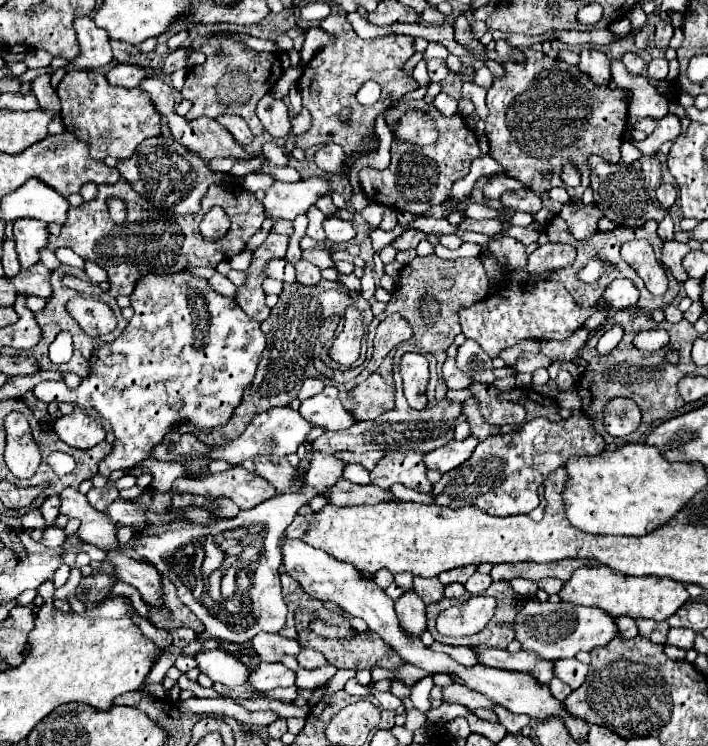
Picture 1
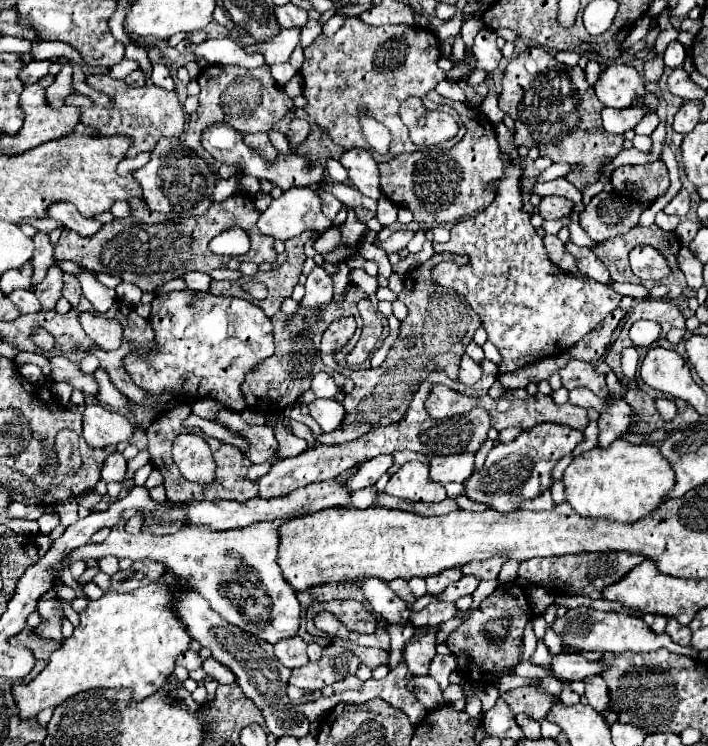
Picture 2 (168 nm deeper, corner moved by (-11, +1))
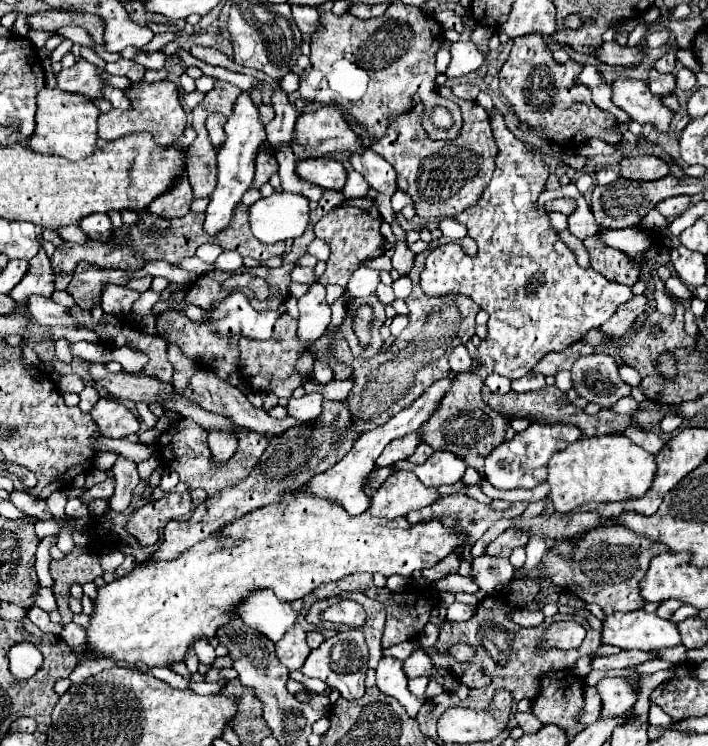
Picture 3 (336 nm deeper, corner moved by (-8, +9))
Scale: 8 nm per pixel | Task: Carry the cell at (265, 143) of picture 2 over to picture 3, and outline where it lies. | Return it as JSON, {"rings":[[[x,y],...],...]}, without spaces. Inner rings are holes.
{"rings":[[[260,149],[258,157],[256,157],[256,177],[252,181],[252,189],[260,189],[264,183],[268,183],[268,179],[278,171],[278,163],[276,157],[264,149]]]}

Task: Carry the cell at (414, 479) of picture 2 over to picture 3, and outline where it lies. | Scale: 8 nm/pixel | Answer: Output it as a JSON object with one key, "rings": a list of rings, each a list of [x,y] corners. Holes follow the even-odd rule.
{"rings":[[[396,471],[372,495],[368,511],[374,517],[392,521],[396,517],[406,517],[410,511],[432,505],[438,495],[438,489],[428,489],[426,485],[422,485],[412,471]]]}

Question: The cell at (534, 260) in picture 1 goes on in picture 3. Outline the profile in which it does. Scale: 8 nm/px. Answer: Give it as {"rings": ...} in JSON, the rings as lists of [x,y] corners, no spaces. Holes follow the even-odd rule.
{"rings":[[[598,237],[584,239],[584,245],[586,245],[588,253],[590,253],[592,269],[600,271],[608,281],[632,287],[640,279],[642,269],[636,267],[626,253],[608,247]]]}

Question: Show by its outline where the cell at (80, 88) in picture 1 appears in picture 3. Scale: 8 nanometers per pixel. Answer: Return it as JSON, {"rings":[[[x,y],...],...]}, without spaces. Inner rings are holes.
{"rings":[[[158,81],[158,83],[134,83],[134,87],[126,93],[132,101],[132,109],[118,111],[112,109],[110,113],[102,113],[98,117],[98,135],[102,139],[120,139],[132,133],[148,131],[160,141],[160,145],[172,145],[184,131],[188,117],[178,99],[178,87],[172,81]]]}

